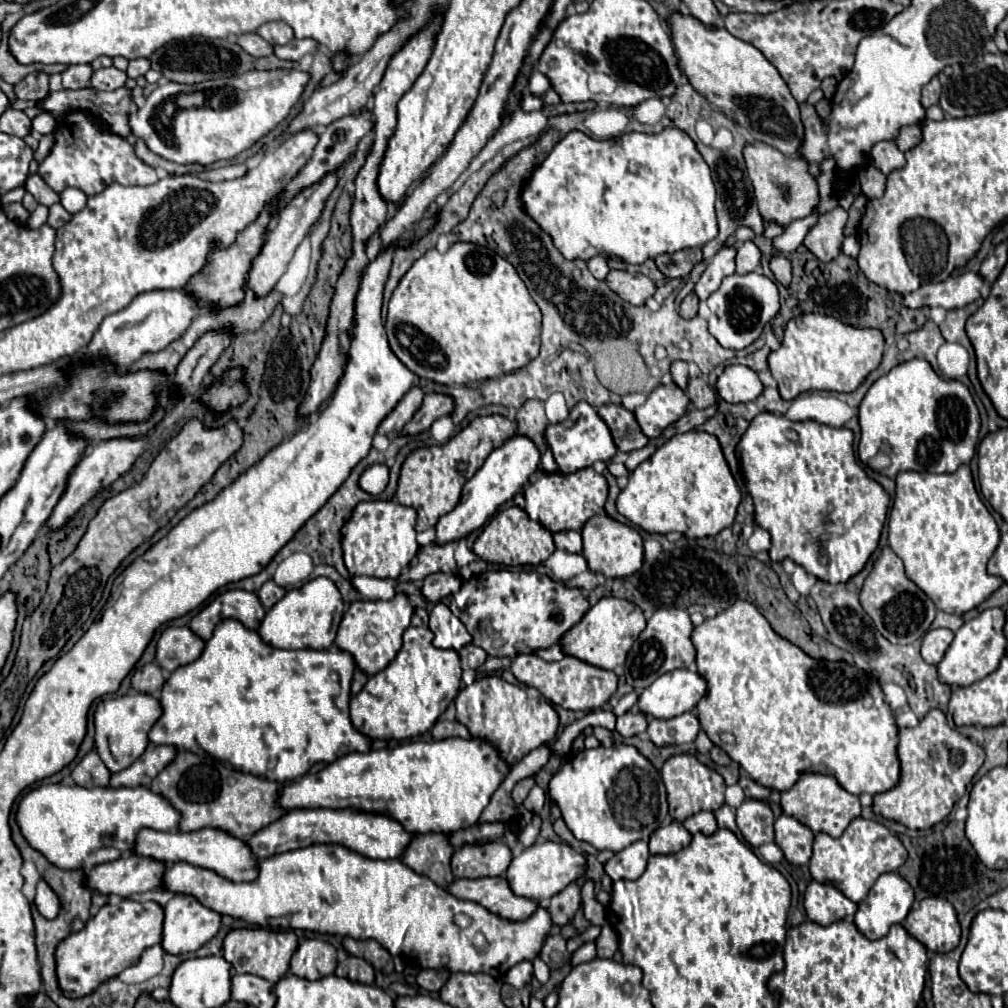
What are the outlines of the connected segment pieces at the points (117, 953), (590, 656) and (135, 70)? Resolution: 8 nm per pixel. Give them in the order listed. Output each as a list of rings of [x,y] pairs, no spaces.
[[[121,900],[117,906],[105,904],[83,926],[83,930],[69,934],[55,948],[57,982],[67,998],[83,998],[97,990],[109,978],[119,976],[125,968],[139,962],[141,952],[159,944],[163,932],[163,908],[155,902]]]
[[[609,596],[609,598],[601,598],[595,606],[591,606],[583,614],[583,618],[561,636],[559,644],[565,656],[579,658],[597,668],[613,670],[615,666],[625,662],[625,656],[631,650],[633,640],[643,632],[643,628],[645,628],[645,616],[639,606],[635,606],[629,600]]]
[[[135,58],[135,60],[129,62],[127,76],[129,76],[129,78],[139,78],[139,76],[143,76],[149,68],[151,68],[151,62],[149,62],[147,58]]]

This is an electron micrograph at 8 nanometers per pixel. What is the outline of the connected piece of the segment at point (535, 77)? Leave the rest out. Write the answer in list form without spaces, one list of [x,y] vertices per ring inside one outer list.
[[[535,70],[531,76],[529,76],[529,90],[535,94],[535,96],[543,96],[549,88],[549,82],[547,82],[547,76],[545,74],[539,74],[539,70]]]

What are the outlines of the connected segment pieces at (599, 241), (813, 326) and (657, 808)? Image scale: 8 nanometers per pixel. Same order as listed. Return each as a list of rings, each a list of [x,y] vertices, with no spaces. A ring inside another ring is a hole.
[[[665,128],[659,134],[645,134],[645,132],[629,132],[623,134],[619,138],[611,138],[611,140],[593,140],[591,136],[579,132],[579,130],[571,130],[561,142],[555,144],[555,148],[551,150],[551,154],[545,158],[543,164],[539,164],[531,176],[527,178],[525,186],[521,188],[521,196],[519,196],[521,204],[525,206],[523,210],[553,238],[555,248],[567,258],[567,260],[591,260],[593,256],[605,256],[605,258],[621,258],[627,264],[641,264],[649,258],[655,258],[659,254],[673,254],[677,250],[683,248],[693,248],[693,246],[703,246],[709,240],[713,240],[717,236],[717,220],[715,220],[715,186],[711,180],[711,170],[707,166],[707,162],[703,160],[703,156],[699,154],[695,142],[689,138],[687,132],[679,130],[679,128]]]
[[[803,314],[787,322],[781,348],[769,354],[769,370],[777,380],[783,400],[793,400],[809,390],[853,392],[883,358],[883,334],[879,330],[855,330],[835,318]]]
[[[613,744],[611,748],[599,746],[567,758],[549,780],[549,798],[555,806],[559,806],[561,816],[573,836],[577,840],[589,842],[597,850],[619,852],[637,840],[649,840],[649,836],[661,826],[663,818],[667,816],[667,792],[661,774],[643,754],[639,754],[635,746],[625,744]]]

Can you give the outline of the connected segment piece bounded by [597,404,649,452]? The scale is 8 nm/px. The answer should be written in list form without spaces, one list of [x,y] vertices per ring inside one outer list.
[[[605,404],[597,410],[597,414],[603,418],[603,422],[609,426],[613,442],[619,452],[631,452],[637,448],[643,448],[649,440],[639,430],[633,414],[625,410],[623,406]]]

